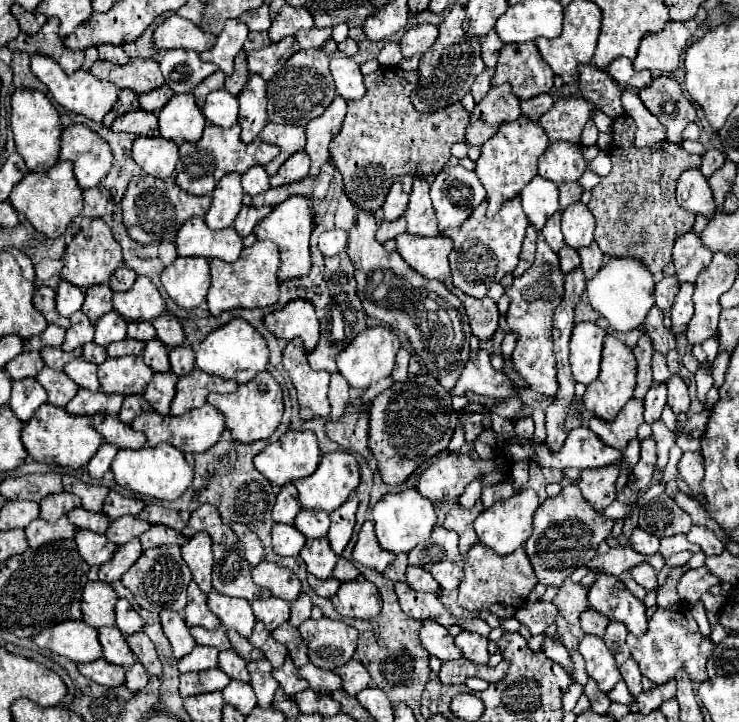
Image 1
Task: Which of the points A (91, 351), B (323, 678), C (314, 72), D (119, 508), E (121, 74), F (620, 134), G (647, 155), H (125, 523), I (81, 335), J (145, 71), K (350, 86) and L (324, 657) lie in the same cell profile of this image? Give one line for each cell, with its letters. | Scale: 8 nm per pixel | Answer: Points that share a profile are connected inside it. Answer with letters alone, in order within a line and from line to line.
A
B
C
D
E J
F G
H
I
K
L

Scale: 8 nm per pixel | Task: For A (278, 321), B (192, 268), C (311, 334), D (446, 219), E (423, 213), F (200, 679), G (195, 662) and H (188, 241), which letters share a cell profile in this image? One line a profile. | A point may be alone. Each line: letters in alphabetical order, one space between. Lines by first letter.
A C
B
D
E
F
G
H

